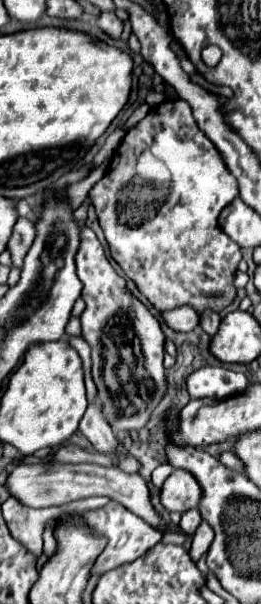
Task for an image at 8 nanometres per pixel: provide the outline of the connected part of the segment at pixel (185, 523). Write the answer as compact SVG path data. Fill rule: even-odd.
M189 509L189 511L185 511L185 513L181 515L179 527L181 527L181 531L185 531L185 533L195 533L195 529L199 527L199 523L201 523L201 513L199 513L199 509Z

